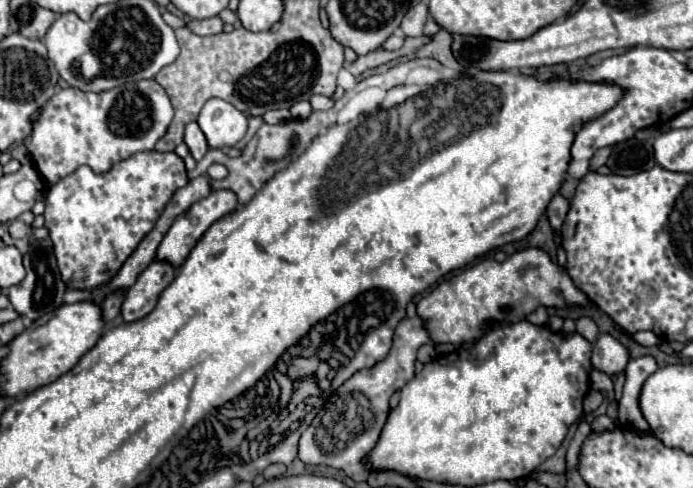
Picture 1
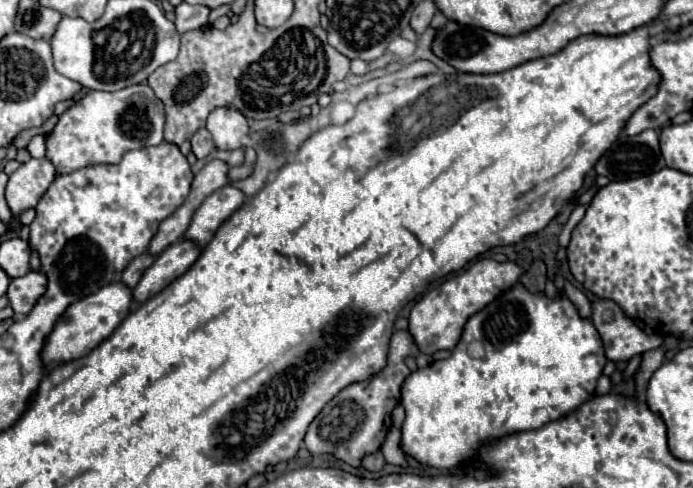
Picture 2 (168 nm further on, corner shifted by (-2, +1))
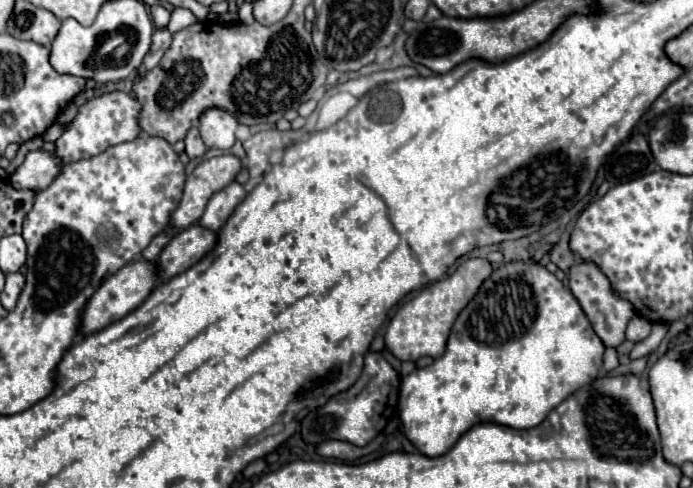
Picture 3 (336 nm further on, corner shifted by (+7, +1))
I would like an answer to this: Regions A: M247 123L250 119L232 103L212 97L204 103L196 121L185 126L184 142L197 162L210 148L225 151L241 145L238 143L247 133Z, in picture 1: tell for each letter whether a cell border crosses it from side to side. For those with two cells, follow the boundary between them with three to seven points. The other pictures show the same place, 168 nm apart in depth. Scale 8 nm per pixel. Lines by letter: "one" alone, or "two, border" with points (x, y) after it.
A: two, border (196, 121), (206, 143), (210, 147)

